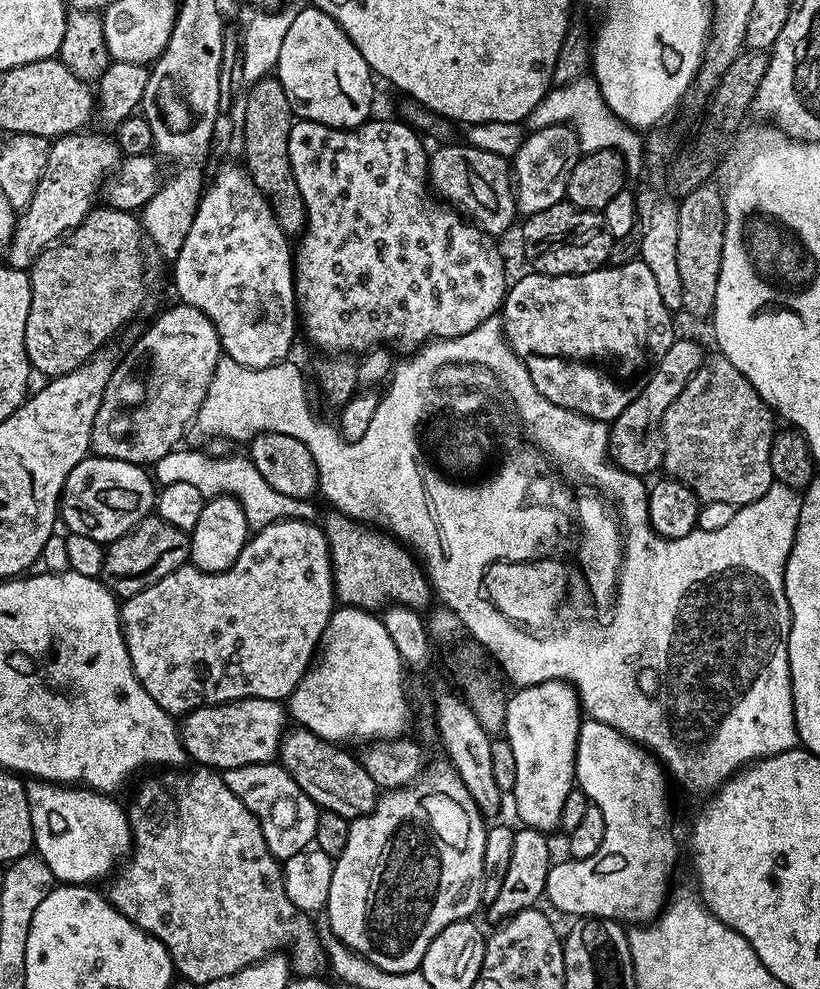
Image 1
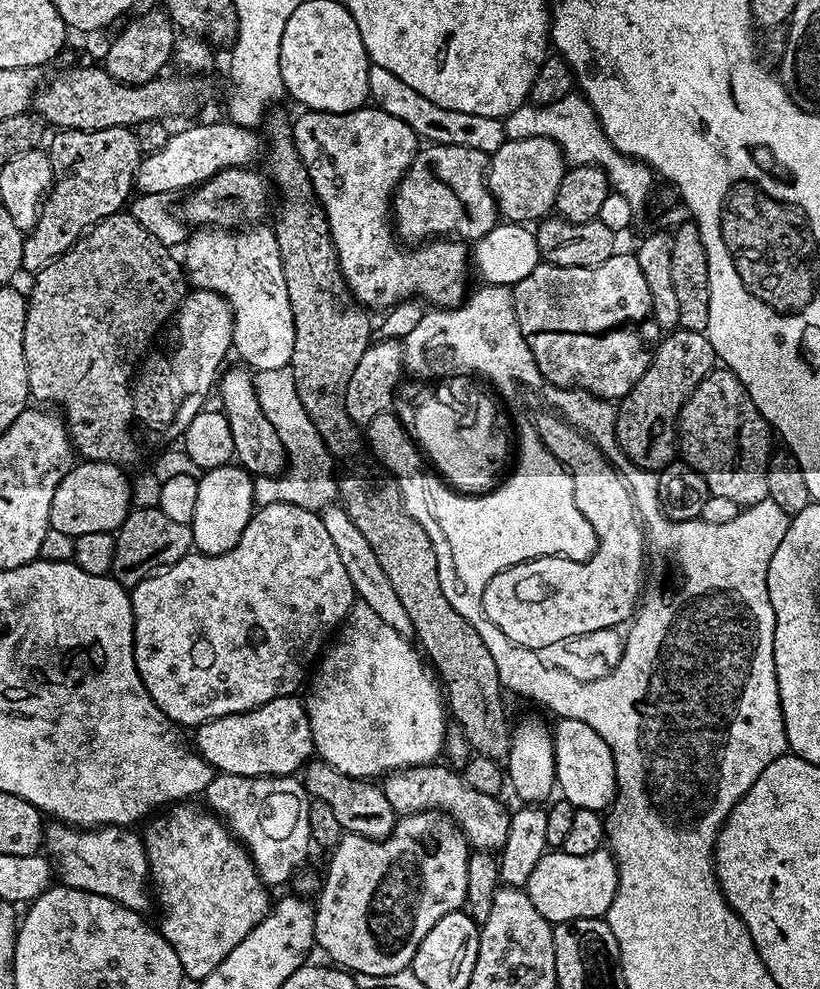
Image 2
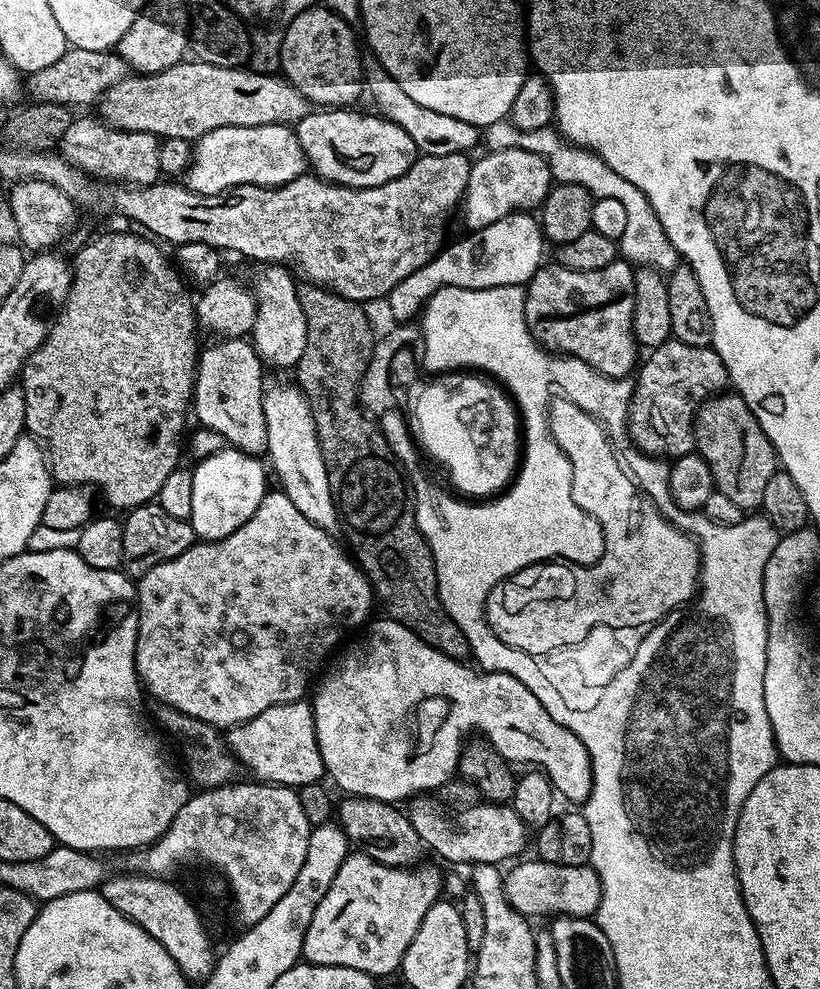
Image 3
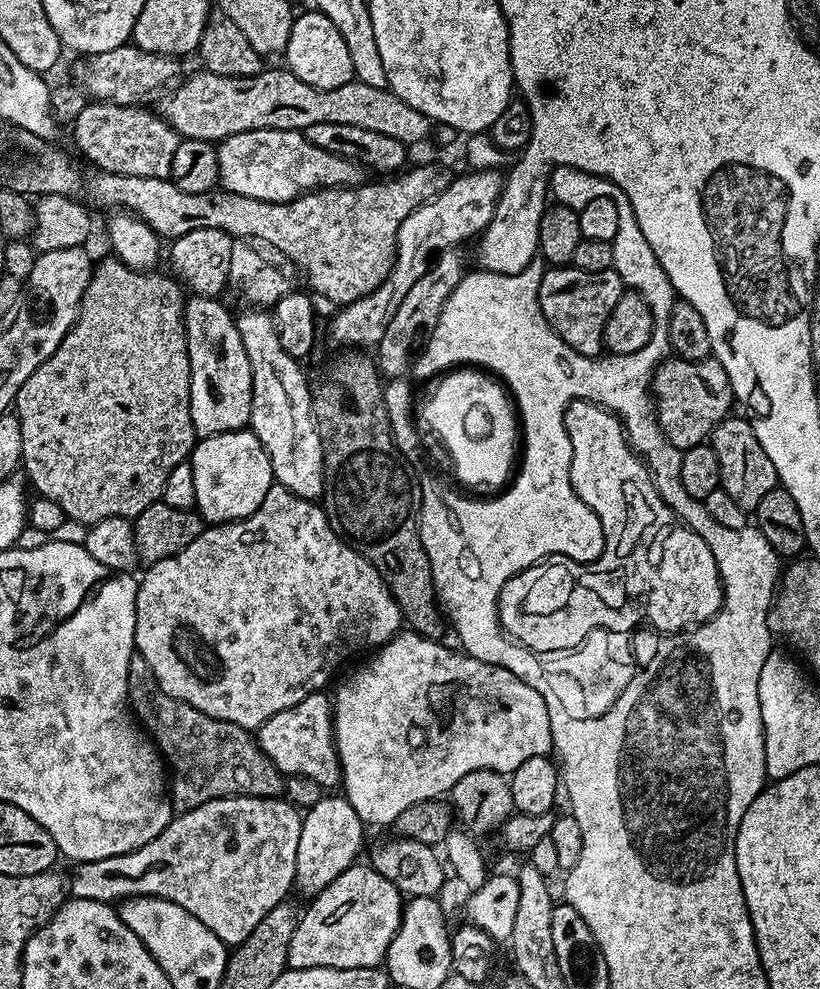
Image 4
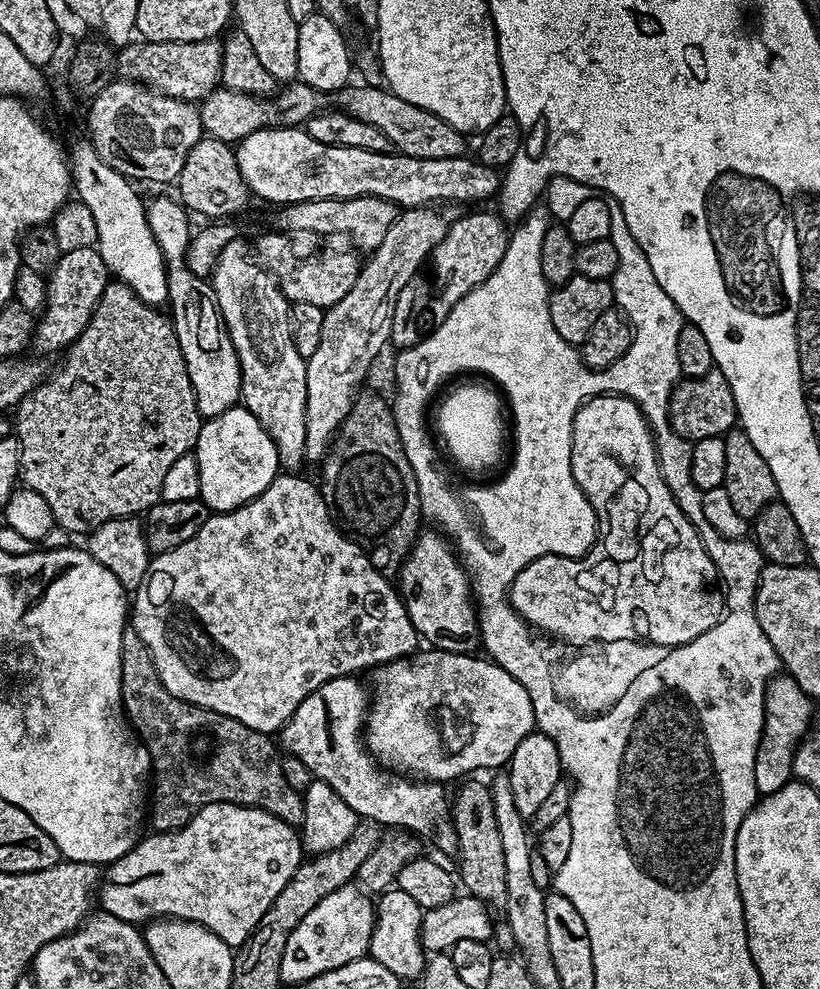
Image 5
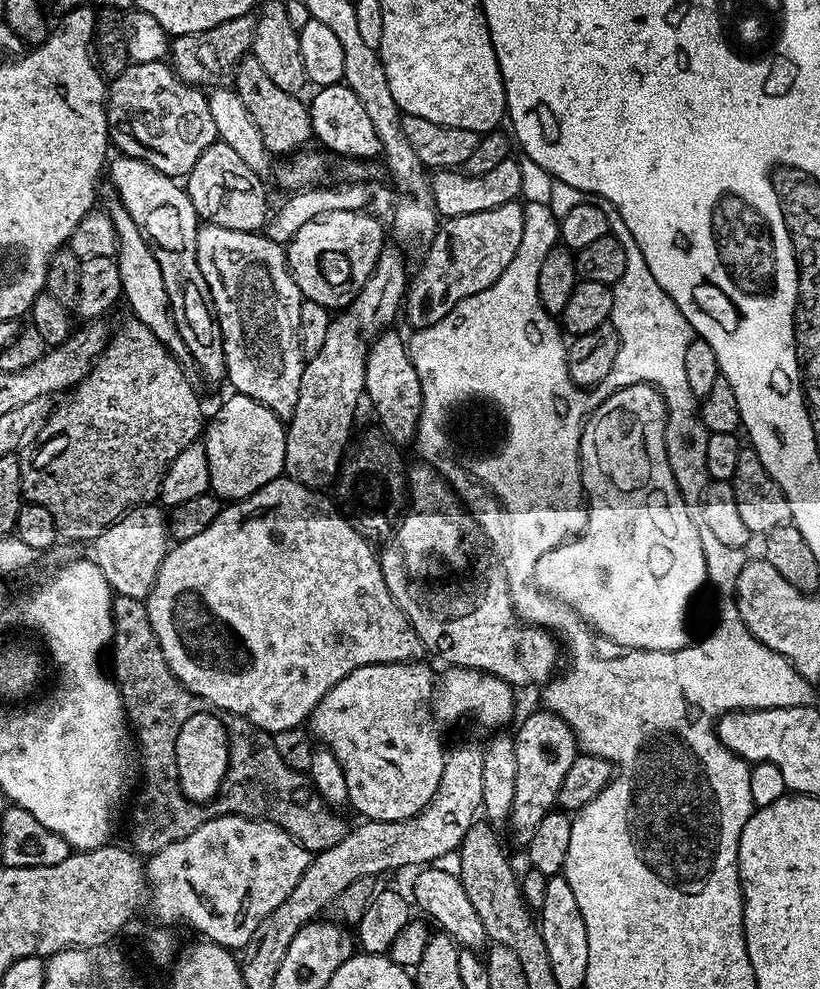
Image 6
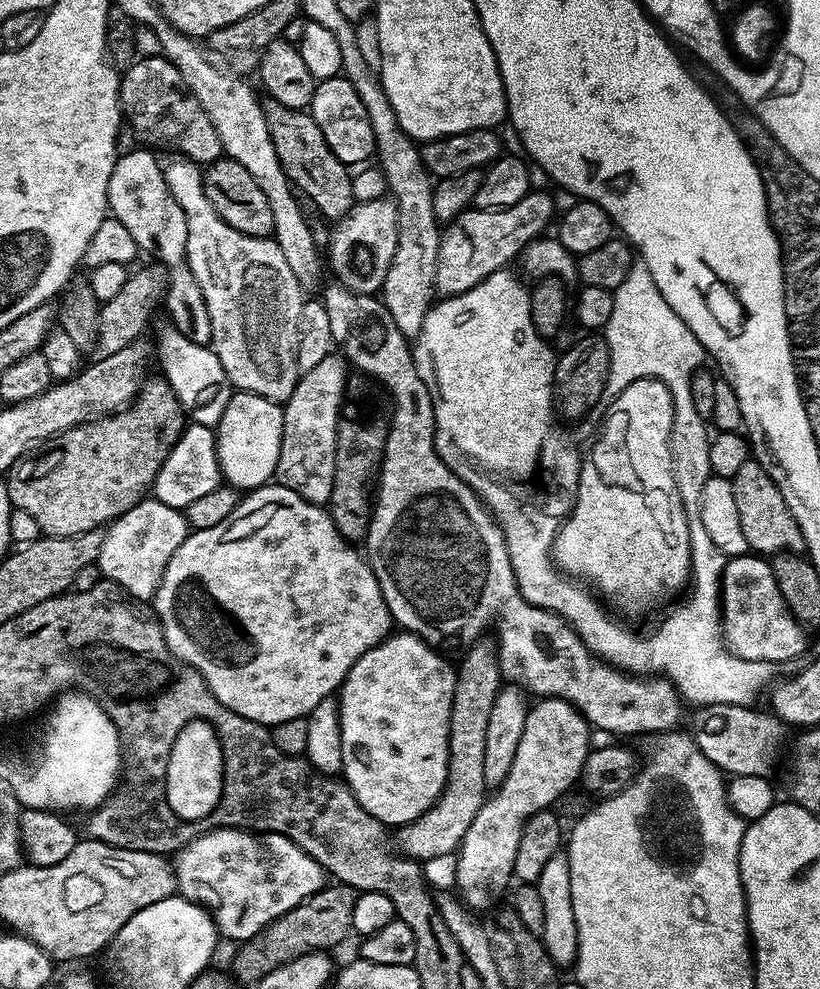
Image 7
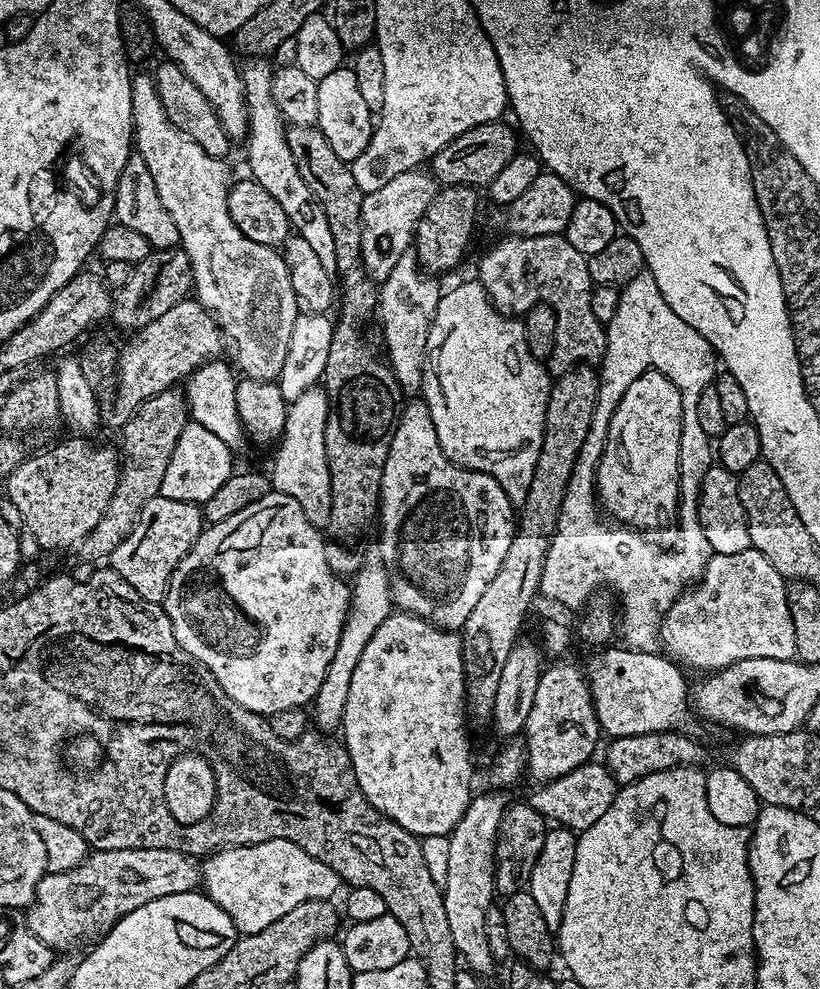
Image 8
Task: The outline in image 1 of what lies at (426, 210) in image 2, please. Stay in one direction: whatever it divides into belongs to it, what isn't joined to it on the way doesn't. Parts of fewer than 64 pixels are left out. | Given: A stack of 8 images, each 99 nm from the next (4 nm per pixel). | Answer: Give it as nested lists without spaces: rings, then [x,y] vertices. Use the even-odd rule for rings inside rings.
[[[444,142],[431,149],[428,157],[428,182],[441,201],[458,206],[467,219],[477,223],[489,236],[500,235],[518,217],[514,177],[507,159],[487,150],[469,147],[467,143]]]

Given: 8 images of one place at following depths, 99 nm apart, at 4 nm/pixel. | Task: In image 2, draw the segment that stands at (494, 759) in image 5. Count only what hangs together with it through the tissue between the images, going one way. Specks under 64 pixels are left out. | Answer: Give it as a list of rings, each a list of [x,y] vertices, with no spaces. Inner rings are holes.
[[[359,602],[352,605],[352,609],[335,633],[331,644],[327,651],[319,657],[318,663],[307,681],[306,691],[302,696],[304,709],[310,722],[310,734],[312,735],[315,755],[319,759],[325,760],[330,766],[334,766],[334,770],[338,770],[347,776],[361,778],[380,778],[398,768],[413,768],[419,764],[431,764],[439,761],[444,752],[444,738],[448,735],[450,720],[446,715],[446,696],[442,691],[441,681],[438,679],[437,673],[426,663],[421,649],[409,637],[398,634],[398,630],[394,630],[394,626],[386,626],[386,622],[382,622],[382,618],[378,618],[378,614],[374,614],[374,610],[370,610],[370,606]],[[560,718],[556,729],[551,729],[551,744],[553,756],[556,759],[556,782],[558,792],[565,800],[569,800],[573,808],[589,808],[595,812],[603,813],[616,796],[616,771],[614,758],[610,746],[602,742],[602,738],[586,722],[578,722],[567,718]]]

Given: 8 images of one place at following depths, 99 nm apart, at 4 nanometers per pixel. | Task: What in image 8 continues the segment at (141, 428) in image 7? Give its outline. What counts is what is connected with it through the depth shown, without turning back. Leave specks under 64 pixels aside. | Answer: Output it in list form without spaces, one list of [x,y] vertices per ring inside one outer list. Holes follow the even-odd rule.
[[[72,439],[76,440],[64,440],[41,456],[29,455],[6,477],[6,498],[18,506],[23,531],[28,531],[44,548],[75,549],[98,526],[98,518],[102,518],[106,506],[117,495],[117,449],[95,448],[84,441],[87,439]]]

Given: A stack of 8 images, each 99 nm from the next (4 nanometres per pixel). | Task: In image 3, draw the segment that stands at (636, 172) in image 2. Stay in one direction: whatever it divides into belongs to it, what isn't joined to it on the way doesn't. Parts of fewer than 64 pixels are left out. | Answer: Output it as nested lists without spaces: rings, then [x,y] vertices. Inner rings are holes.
[[[506,118],[489,123],[482,130],[482,142],[485,149],[491,152],[522,149],[536,153],[546,161],[555,183],[581,185],[591,193],[593,199],[615,198],[618,202],[622,202],[622,206],[626,206],[626,231],[618,241],[619,255],[633,266],[657,270],[671,270],[676,267],[678,257],[674,246],[666,238],[666,230],[662,230],[662,222],[658,222],[642,190],[638,190],[636,186],[627,182],[626,178],[610,170],[610,166],[602,162],[602,158],[596,152],[568,143],[551,125],[539,130],[522,131],[515,128]]]

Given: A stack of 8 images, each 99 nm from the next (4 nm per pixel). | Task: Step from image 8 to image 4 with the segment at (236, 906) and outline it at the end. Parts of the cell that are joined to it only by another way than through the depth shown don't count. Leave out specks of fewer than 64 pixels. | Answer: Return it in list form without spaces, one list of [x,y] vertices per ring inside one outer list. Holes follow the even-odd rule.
[[[227,796],[226,798],[211,800],[189,812],[181,812],[173,815],[172,820],[166,826],[166,830],[162,830],[162,834],[158,834],[158,838],[146,842],[146,846],[142,846],[138,850],[127,852],[126,854],[118,854],[114,858],[98,858],[97,860],[85,860],[77,863],[73,867],[76,869],[72,872],[72,880],[70,876],[70,892],[78,900],[102,900],[105,902],[119,902],[127,900],[130,896],[157,896],[158,898],[166,898],[170,902],[182,906],[182,910],[190,910],[190,914],[194,914],[194,918],[198,918],[198,922],[202,922],[202,926],[210,929],[225,946],[235,946],[250,935],[254,930],[254,926],[258,926],[258,922],[262,922],[262,918],[266,918],[266,914],[270,914],[270,910],[274,910],[274,906],[285,903],[287,896],[284,895],[288,891],[290,893],[293,891],[296,883],[298,834],[302,834],[301,819],[301,809],[295,808],[284,798],[274,796],[270,798]]]

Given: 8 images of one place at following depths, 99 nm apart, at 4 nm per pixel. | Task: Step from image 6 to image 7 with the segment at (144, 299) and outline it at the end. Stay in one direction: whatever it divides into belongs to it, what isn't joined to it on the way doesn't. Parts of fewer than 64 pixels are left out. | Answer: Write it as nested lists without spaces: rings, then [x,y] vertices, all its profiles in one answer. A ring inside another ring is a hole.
[[[171,322],[165,324],[160,337],[154,340],[158,364],[160,360],[160,368],[164,371],[161,372],[163,379],[167,380],[174,390],[178,402],[184,407],[191,423],[215,429],[234,391],[226,370],[222,362],[218,362],[218,354],[212,351],[209,345],[199,344],[186,338],[186,334],[178,331]]]

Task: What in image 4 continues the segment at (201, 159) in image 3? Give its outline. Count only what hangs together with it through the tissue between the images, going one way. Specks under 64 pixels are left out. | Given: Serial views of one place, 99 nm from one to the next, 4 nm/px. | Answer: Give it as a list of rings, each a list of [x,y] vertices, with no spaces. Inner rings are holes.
[[[263,128],[234,134],[219,141],[216,153],[220,171],[218,184],[223,191],[271,204],[295,200],[305,192],[315,192],[317,188],[354,188],[366,180],[363,164],[347,160],[330,150],[322,150],[322,146],[314,146],[303,131]]]

